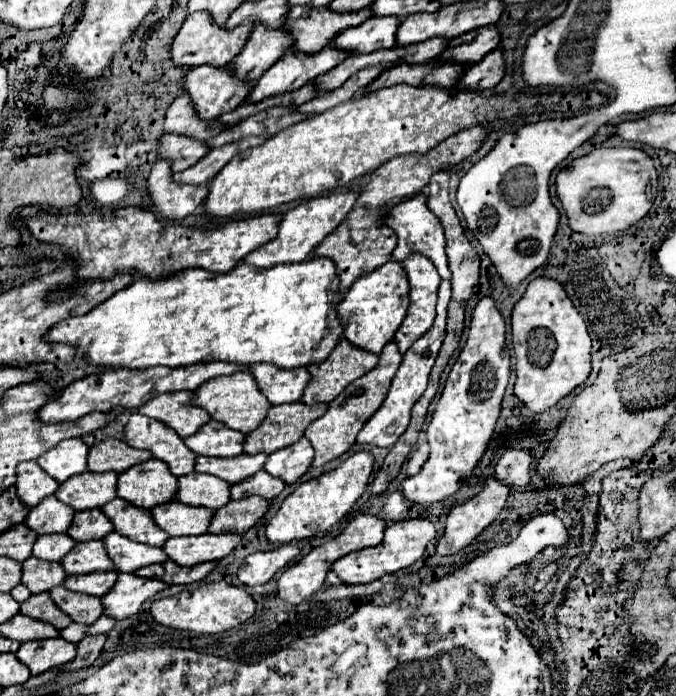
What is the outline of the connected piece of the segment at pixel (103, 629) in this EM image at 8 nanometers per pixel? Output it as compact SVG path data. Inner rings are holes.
M101 617L101 619L97 619L89 629L87 629L87 635L105 635L105 633L109 633L111 629L113 629L113 625L115 625L115 621L109 621L109 617Z

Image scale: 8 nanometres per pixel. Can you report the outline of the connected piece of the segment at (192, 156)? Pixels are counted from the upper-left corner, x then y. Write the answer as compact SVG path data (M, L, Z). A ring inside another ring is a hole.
M167 133L159 143L161 159L171 159L175 173L189 169L207 153L209 153L207 143L197 143L197 139L185 139L185 135Z

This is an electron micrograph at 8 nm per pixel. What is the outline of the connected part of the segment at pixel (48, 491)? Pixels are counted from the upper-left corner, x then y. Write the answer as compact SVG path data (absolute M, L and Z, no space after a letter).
M23 461L17 465L17 497L25 507L35 507L41 499L53 495L57 491L59 483L45 475L41 467L37 467L37 461Z

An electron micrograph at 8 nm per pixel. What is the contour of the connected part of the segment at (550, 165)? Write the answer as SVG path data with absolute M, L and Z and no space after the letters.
M581 125L567 133L529 137L527 133L507 133L497 145L475 163L459 183L457 205L483 251L507 287L517 287L537 267L541 267L553 245L559 225L559 211L549 197L551 171L601 125Z

